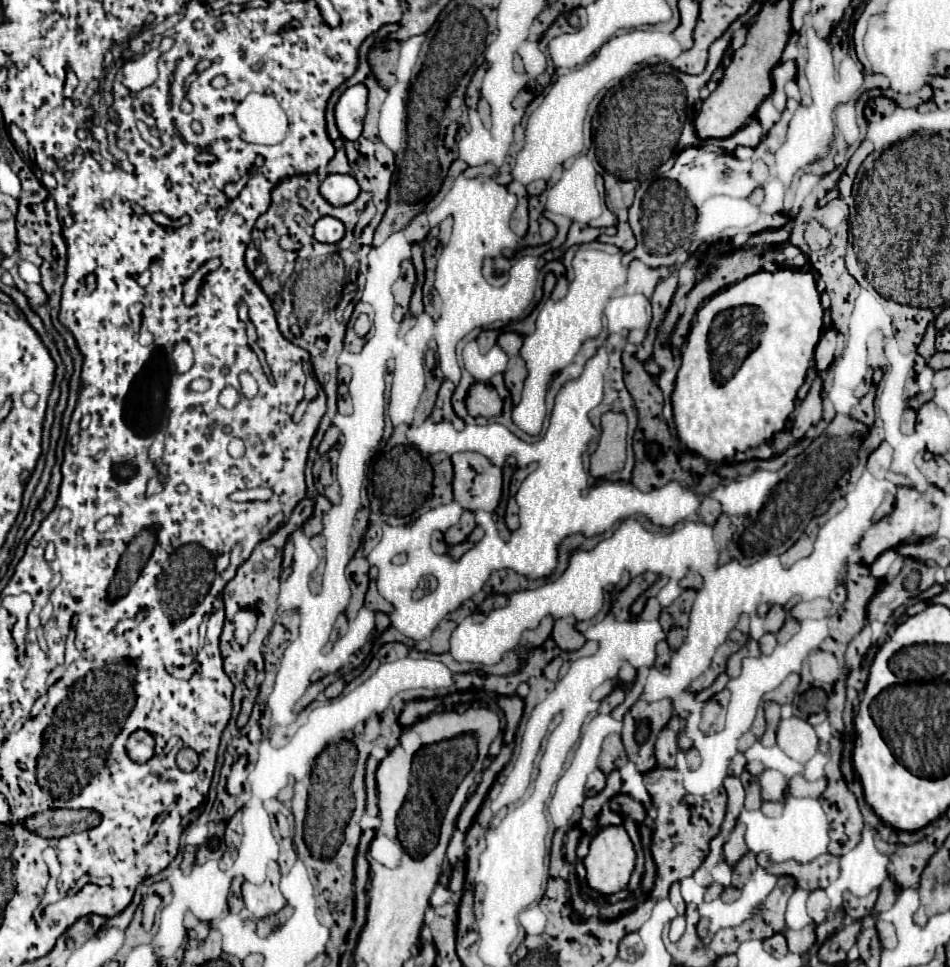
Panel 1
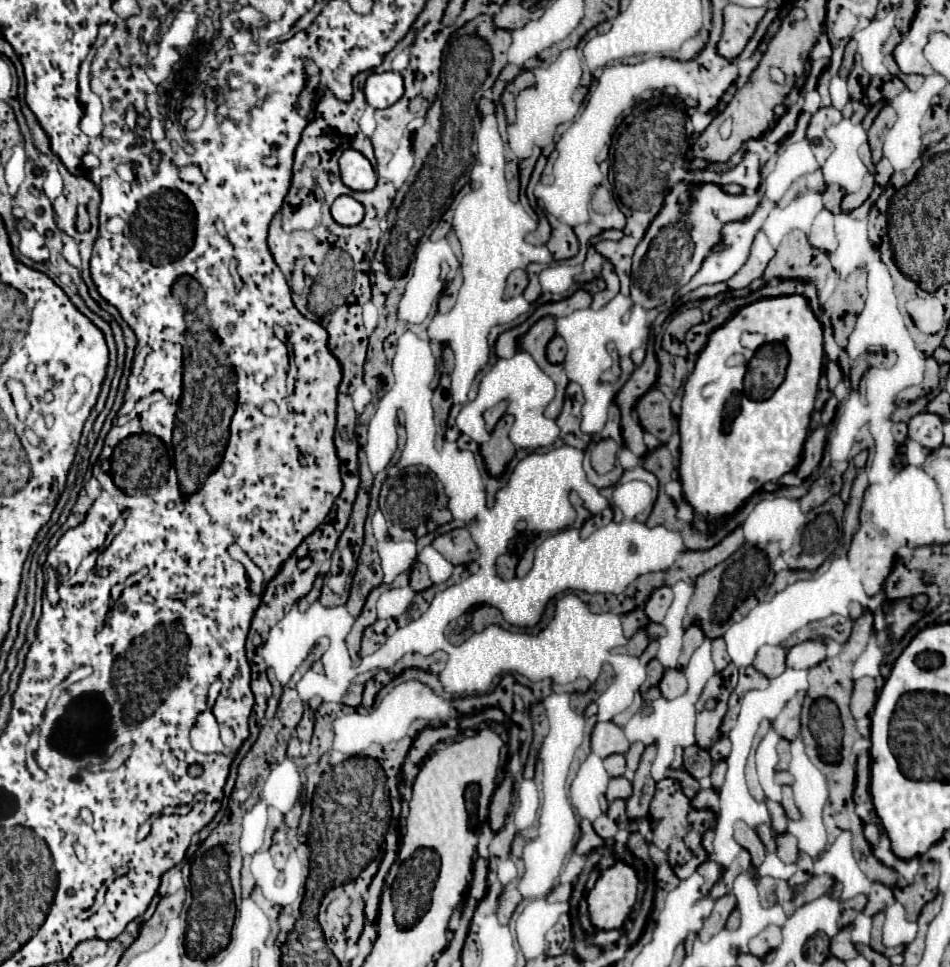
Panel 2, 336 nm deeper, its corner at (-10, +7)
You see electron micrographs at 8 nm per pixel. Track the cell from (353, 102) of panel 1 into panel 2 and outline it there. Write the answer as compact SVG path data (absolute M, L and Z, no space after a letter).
M393 72L371 74L365 82L365 98L373 108L389 108L403 96L403 78Z

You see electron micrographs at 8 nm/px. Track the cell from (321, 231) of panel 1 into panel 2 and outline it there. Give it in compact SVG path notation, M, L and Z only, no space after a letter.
M339 196L331 206L331 216L341 226L357 226L363 220L363 204L351 196Z

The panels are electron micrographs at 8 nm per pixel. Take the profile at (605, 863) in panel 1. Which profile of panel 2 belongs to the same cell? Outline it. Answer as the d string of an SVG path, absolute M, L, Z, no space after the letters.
M617 860L611 868L603 870L587 894L593 926L601 930L621 928L637 900L637 886L635 868L623 860Z

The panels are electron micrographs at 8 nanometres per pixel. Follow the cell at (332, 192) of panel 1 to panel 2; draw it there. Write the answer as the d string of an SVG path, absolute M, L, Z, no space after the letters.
M345 150L339 158L339 170L341 180L345 186L357 192L373 190L377 184L377 174L371 166L371 162L357 150Z

